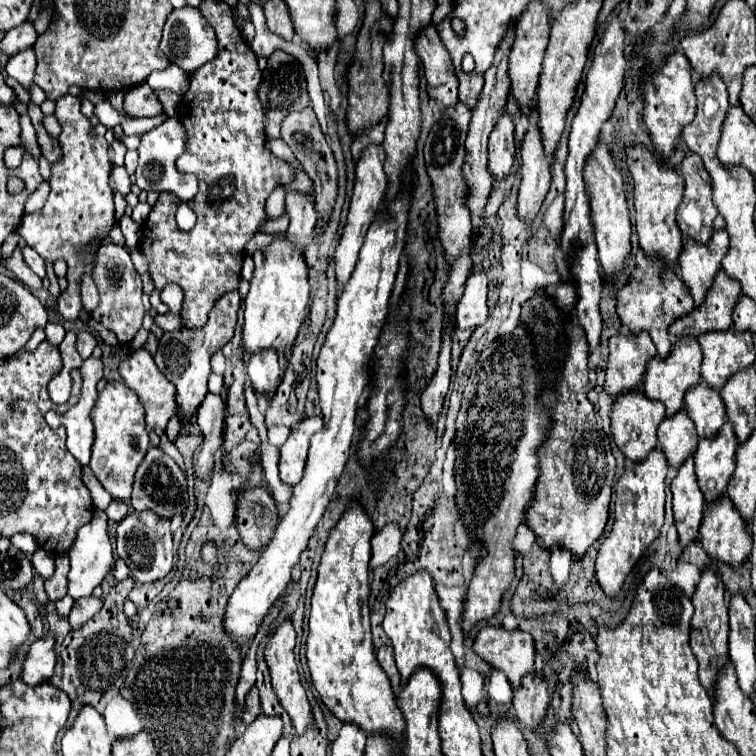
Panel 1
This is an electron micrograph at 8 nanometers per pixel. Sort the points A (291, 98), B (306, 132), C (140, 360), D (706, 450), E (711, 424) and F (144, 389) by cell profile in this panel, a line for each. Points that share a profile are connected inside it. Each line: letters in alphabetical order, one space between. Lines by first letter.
A
B
C F
D
E

